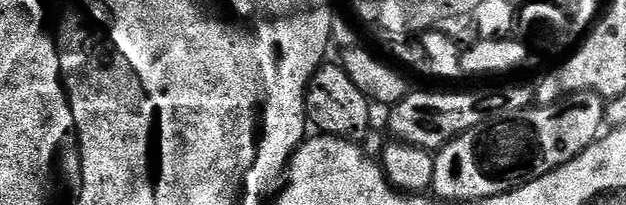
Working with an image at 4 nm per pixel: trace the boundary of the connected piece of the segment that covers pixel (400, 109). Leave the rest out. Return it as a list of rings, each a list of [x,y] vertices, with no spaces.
[[[508,86],[505,90],[496,90],[493,94],[467,94],[460,90],[416,90],[413,89],[395,106],[391,107],[388,126],[392,129],[393,139],[420,146],[435,152],[454,140],[462,132],[475,126],[481,126],[491,119],[499,106],[505,106],[509,112],[527,110],[536,102],[536,86]]]

